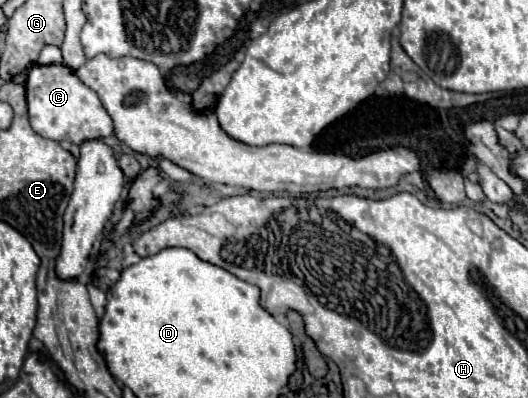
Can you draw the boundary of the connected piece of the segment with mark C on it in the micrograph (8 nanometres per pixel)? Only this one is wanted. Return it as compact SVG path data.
M34 65L28 73L25 83L26 98L28 107L28 119L32 129L52 141L72 141L72 143L82 143L84 139L104 139L114 135L114 121L104 109L100 97L96 91L86 87L78 75L66 67L66 65Z

